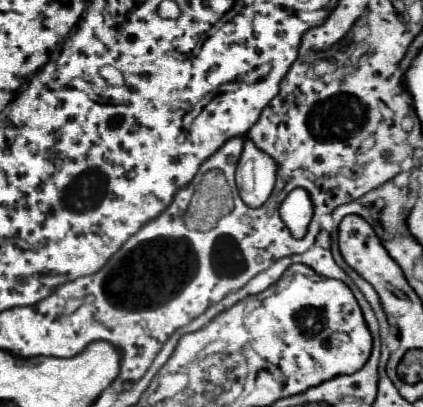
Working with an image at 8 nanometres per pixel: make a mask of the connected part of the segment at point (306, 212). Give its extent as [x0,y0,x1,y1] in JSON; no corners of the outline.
[279,188,313,239]

